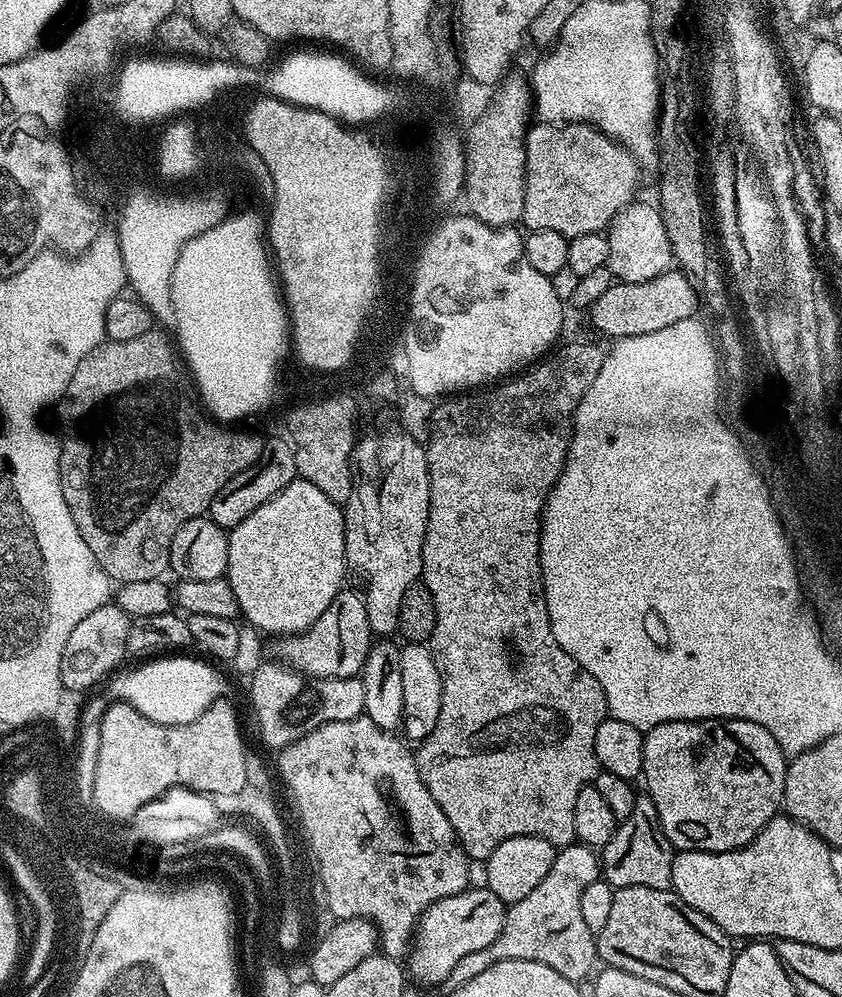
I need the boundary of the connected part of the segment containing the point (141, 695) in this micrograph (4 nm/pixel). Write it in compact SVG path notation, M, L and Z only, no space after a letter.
M171 656L157 658L153 661L145 661L136 668L119 671L116 678L120 680L120 687L112 687L108 690L109 697L114 700L122 701L125 704L136 708L144 717L151 721L158 722L160 725L184 725L198 718L213 704L214 701L223 697L224 684L216 669L205 659L196 660L191 656Z

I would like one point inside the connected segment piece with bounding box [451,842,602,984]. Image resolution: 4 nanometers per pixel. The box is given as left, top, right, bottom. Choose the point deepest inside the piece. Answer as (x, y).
(547, 926)

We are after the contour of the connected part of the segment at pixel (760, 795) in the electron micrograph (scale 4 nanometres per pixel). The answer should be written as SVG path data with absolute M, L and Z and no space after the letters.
M671 720L647 729L644 738L644 771L642 781L646 787L646 795L654 802L658 810L658 818L662 822L662 830L666 838L670 838L673 849L685 852L733 852L735 848L745 848L754 837L766 827L781 811L784 802L784 787L789 761L786 754L778 746L774 734L762 726L749 720Z

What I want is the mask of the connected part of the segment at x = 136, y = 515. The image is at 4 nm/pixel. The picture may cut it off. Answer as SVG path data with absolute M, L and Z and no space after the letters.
M153 330L129 340L97 344L95 350L87 352L82 362L78 362L62 397L62 494L98 566L109 581L117 585L161 579L172 563L172 539L176 531L195 516L205 515L214 494L218 494L234 474L253 464L262 447L261 437L231 432L228 429L231 427L205 415L194 400L192 405L188 397L189 381L183 371L176 372L178 352L169 340L159 330Z

